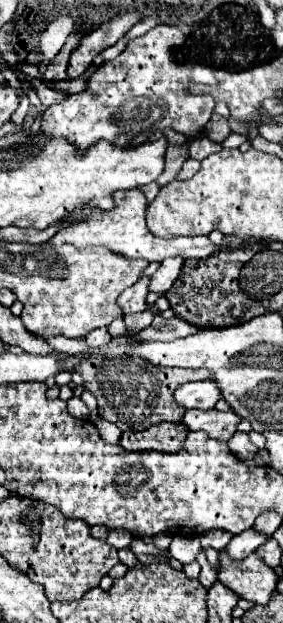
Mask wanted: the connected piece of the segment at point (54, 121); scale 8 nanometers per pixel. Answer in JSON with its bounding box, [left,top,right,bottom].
[40,25,216,151]

